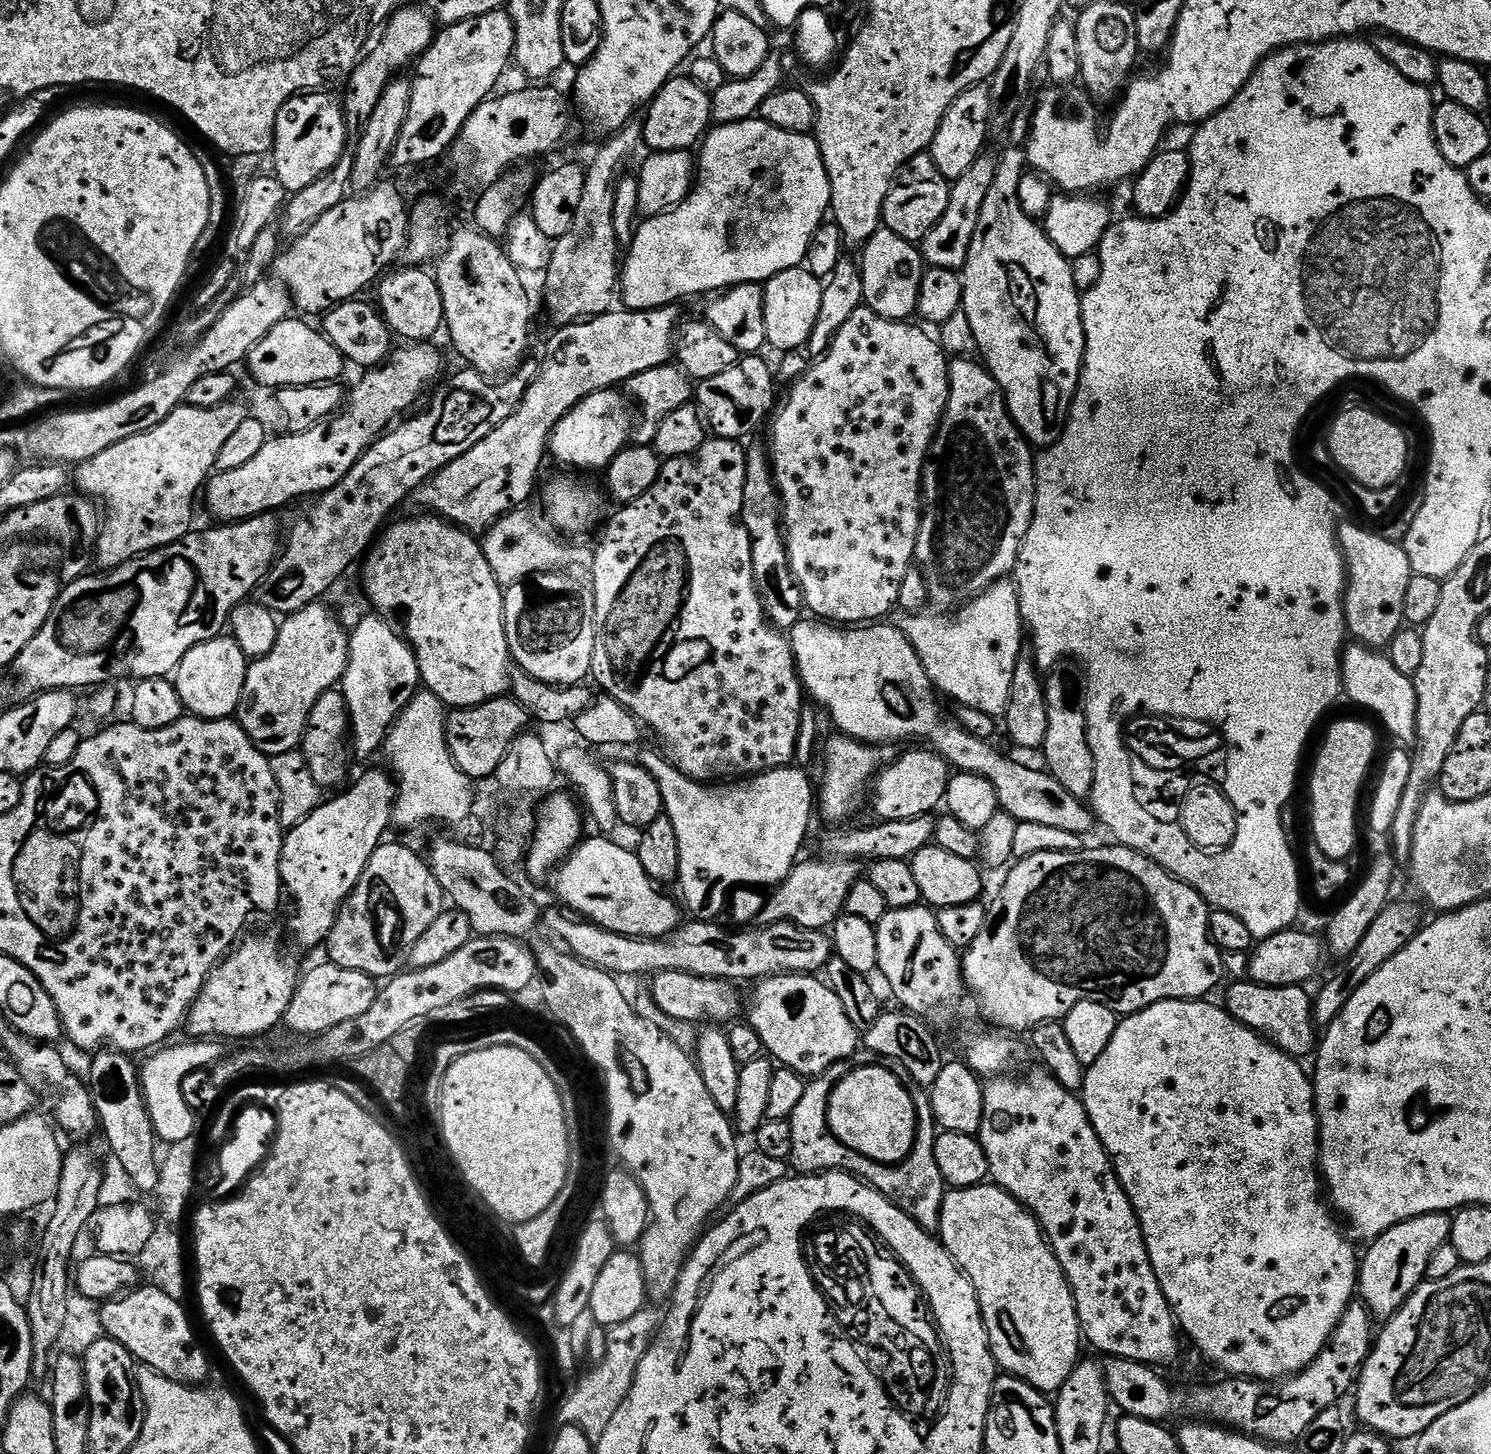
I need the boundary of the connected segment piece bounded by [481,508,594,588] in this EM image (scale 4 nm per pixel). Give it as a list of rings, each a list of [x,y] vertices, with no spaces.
[[[519,508],[508,512],[502,519],[498,519],[492,524],[481,541],[481,548],[486,554],[486,560],[490,563],[495,580],[501,587],[507,588],[518,581],[531,579],[542,573],[569,573],[577,571],[577,566],[591,567],[594,554],[590,548],[565,545],[564,543],[568,542],[556,537],[551,531],[546,532],[526,511],[528,510]]]

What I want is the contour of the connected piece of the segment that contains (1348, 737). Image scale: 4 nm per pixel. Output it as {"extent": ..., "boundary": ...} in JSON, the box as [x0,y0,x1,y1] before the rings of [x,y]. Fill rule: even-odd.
{"extent":[1308,720,1376,860],"boundary":[[[1336,720],[1328,728],[1324,741],[1320,744],[1320,753],[1316,756],[1316,765],[1312,768],[1312,781],[1308,784],[1308,796],[1312,799],[1312,837],[1311,839],[1326,854],[1335,860],[1348,860],[1356,848],[1356,807],[1360,804],[1360,791],[1364,788],[1364,779],[1372,768],[1372,759],[1376,756],[1376,732],[1364,720]]]}

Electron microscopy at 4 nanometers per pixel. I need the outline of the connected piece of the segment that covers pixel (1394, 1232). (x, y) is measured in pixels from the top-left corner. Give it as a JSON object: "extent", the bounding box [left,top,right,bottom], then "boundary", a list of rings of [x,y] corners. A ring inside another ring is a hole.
{"extent":[1358,1212,1452,1322],"boundary":[[[1431,1212],[1410,1218],[1386,1230],[1378,1239],[1367,1245],[1368,1253],[1363,1253],[1358,1273],[1358,1296],[1368,1305],[1368,1311],[1377,1321],[1386,1322],[1414,1294],[1414,1290],[1424,1283],[1430,1258],[1438,1253],[1440,1247],[1452,1239],[1452,1216],[1447,1212]]]}

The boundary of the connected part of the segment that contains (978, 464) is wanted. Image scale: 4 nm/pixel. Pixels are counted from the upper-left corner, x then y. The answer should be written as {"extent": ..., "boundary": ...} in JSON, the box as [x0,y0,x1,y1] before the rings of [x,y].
{"extent":[915,359,1037,610],"boundary":[[[979,359],[955,360],[948,366],[948,405],[944,417],[940,420],[940,428],[936,431],[936,439],[932,442],[932,450],[928,463],[924,465],[924,482],[922,485],[922,511],[920,514],[920,533],[916,543],[915,563],[918,565],[926,586],[928,599],[937,609],[956,610],[968,603],[975,596],[981,596],[988,588],[1005,579],[1015,569],[1018,550],[1027,538],[1030,522],[1037,519],[1036,514],[1036,466],[1034,452],[1027,440],[1016,427],[1012,416],[1008,413],[1008,404],[1004,400],[1004,392],[992,377],[987,367]]]}

